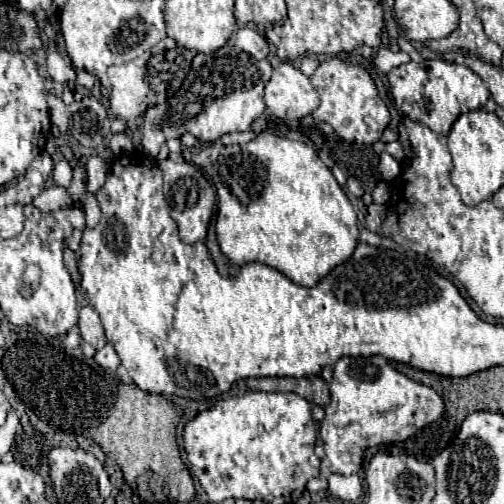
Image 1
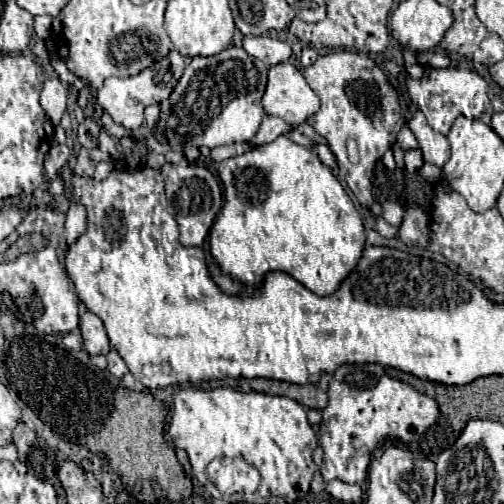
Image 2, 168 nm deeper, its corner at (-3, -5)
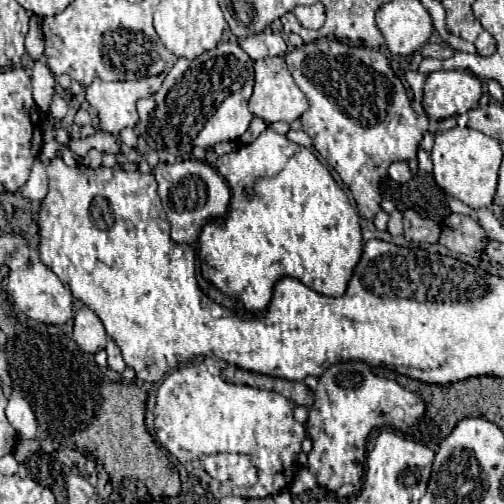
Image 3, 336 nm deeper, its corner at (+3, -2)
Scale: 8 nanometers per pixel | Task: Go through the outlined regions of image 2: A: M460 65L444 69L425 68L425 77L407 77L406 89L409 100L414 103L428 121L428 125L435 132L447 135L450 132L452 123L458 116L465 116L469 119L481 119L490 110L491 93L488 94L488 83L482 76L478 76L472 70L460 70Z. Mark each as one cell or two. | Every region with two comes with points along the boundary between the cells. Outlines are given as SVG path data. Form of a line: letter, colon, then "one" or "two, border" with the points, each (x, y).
A: one

